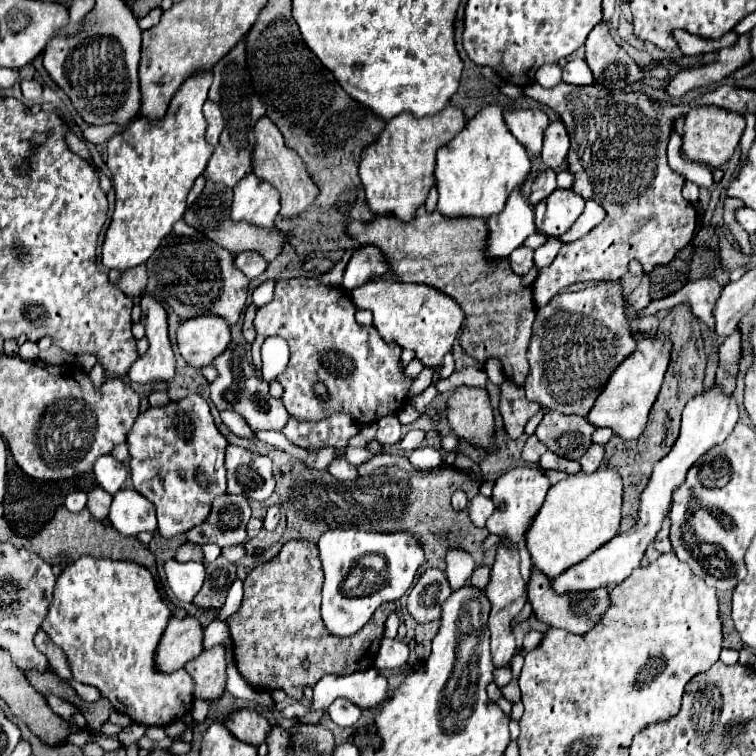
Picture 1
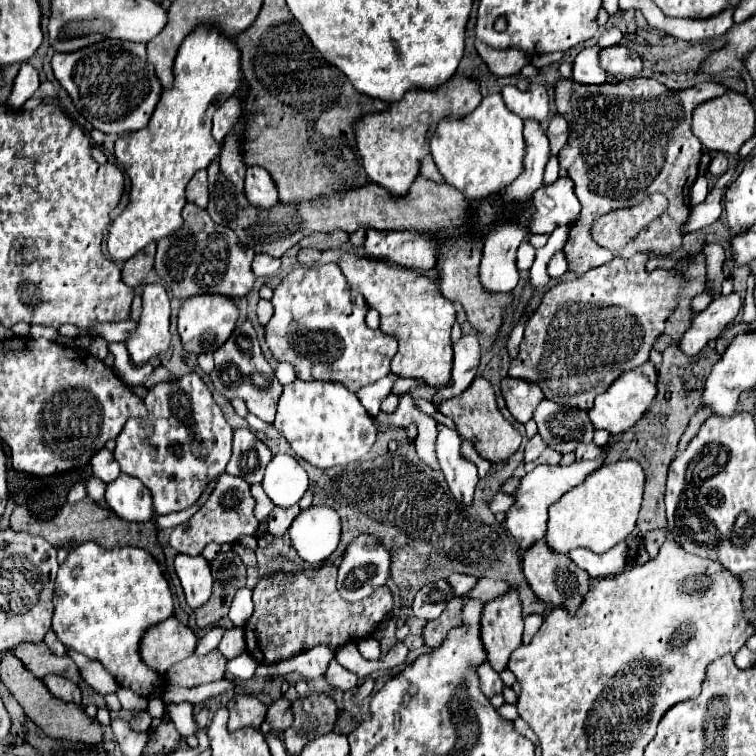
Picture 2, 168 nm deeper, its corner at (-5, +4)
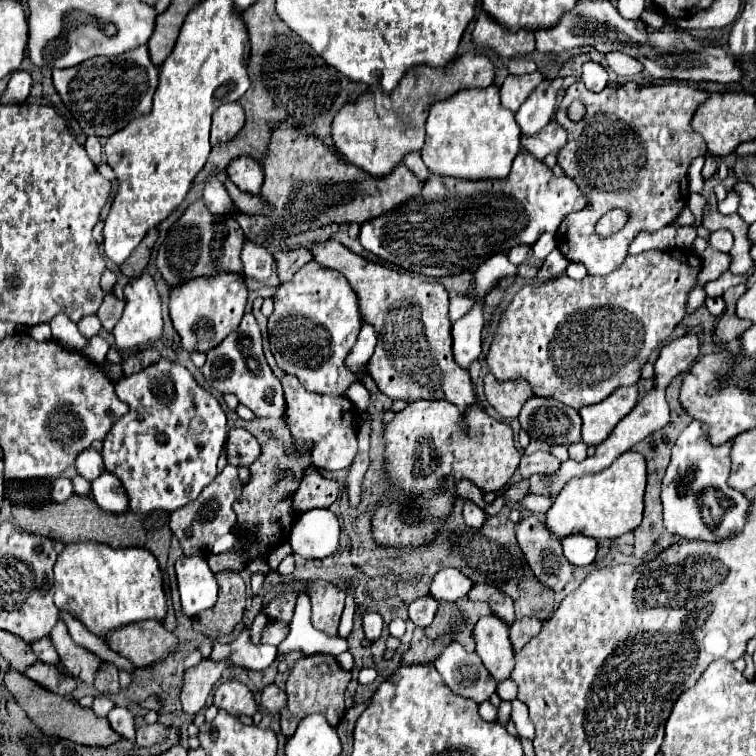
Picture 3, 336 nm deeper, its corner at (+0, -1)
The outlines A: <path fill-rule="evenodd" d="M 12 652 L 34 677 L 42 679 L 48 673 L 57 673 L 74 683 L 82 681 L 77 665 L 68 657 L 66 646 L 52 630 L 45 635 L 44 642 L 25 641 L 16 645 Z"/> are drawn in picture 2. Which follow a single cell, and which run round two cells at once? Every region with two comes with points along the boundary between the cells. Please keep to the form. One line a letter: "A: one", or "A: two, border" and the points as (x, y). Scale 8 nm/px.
A: two, border (44, 642), (54, 654), (67, 655)

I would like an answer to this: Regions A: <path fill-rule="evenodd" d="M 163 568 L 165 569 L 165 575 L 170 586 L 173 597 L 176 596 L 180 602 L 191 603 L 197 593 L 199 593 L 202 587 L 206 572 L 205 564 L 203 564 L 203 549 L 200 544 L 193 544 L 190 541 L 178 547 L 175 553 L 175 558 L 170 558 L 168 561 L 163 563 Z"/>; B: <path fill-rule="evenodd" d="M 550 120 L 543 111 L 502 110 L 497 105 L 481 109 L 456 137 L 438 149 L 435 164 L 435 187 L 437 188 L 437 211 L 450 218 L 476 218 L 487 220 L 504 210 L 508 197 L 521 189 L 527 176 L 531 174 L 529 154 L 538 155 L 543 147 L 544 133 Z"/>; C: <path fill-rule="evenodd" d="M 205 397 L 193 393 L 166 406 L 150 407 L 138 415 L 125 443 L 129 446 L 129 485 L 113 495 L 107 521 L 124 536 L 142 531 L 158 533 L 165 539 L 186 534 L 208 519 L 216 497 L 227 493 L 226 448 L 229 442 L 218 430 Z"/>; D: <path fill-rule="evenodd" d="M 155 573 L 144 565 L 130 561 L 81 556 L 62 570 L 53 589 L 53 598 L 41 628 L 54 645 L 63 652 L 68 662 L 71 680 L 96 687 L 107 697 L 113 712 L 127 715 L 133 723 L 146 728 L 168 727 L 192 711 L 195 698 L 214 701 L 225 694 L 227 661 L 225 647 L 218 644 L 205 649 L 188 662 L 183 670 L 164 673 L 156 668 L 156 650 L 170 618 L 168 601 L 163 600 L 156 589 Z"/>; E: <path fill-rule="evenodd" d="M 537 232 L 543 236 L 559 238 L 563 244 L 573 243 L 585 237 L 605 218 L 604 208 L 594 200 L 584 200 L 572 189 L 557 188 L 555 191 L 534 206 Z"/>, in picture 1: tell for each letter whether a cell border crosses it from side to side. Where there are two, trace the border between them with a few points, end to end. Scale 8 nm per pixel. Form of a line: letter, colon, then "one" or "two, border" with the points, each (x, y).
A: two, border (174, 558), (180, 561), (195, 560), (202, 562)
B: two, border (504, 111), (502, 115), (509, 132), (529, 153)
C: two, border (129, 486), (142, 494), (153, 505), (157, 529)
D: two, border (183, 670), (192, 677), (194, 685), (192, 696), (194, 698)
E: two, border (585, 200), (581, 214), (559, 238)

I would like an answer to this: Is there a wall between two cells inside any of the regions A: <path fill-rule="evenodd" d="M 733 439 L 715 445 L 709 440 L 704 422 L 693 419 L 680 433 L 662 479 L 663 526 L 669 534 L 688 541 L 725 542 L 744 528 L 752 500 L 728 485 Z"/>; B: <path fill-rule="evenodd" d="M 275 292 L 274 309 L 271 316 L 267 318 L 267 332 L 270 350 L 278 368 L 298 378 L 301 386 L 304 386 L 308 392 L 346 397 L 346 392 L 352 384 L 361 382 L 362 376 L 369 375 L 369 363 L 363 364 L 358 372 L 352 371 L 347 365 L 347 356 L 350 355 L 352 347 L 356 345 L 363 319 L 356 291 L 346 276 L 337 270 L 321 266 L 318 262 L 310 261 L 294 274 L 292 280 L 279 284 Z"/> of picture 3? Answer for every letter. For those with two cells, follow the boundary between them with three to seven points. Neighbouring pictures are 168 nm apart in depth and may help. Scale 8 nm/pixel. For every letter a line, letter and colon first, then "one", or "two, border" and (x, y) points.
A: one
B: one

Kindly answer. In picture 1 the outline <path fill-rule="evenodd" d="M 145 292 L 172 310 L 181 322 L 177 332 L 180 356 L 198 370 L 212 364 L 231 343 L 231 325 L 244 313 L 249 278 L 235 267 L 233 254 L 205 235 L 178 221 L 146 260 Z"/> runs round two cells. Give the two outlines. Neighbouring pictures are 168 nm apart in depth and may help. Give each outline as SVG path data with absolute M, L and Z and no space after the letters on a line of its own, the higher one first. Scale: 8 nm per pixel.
M184 220L174 224L170 234L164 237L145 265L145 292L176 313L181 321L201 315L216 315L231 326L236 324L244 313L248 297L248 276L235 267L232 253L210 241Z
M201 315L181 321L177 332L180 356L198 370L212 364L231 343L231 327L216 315Z

